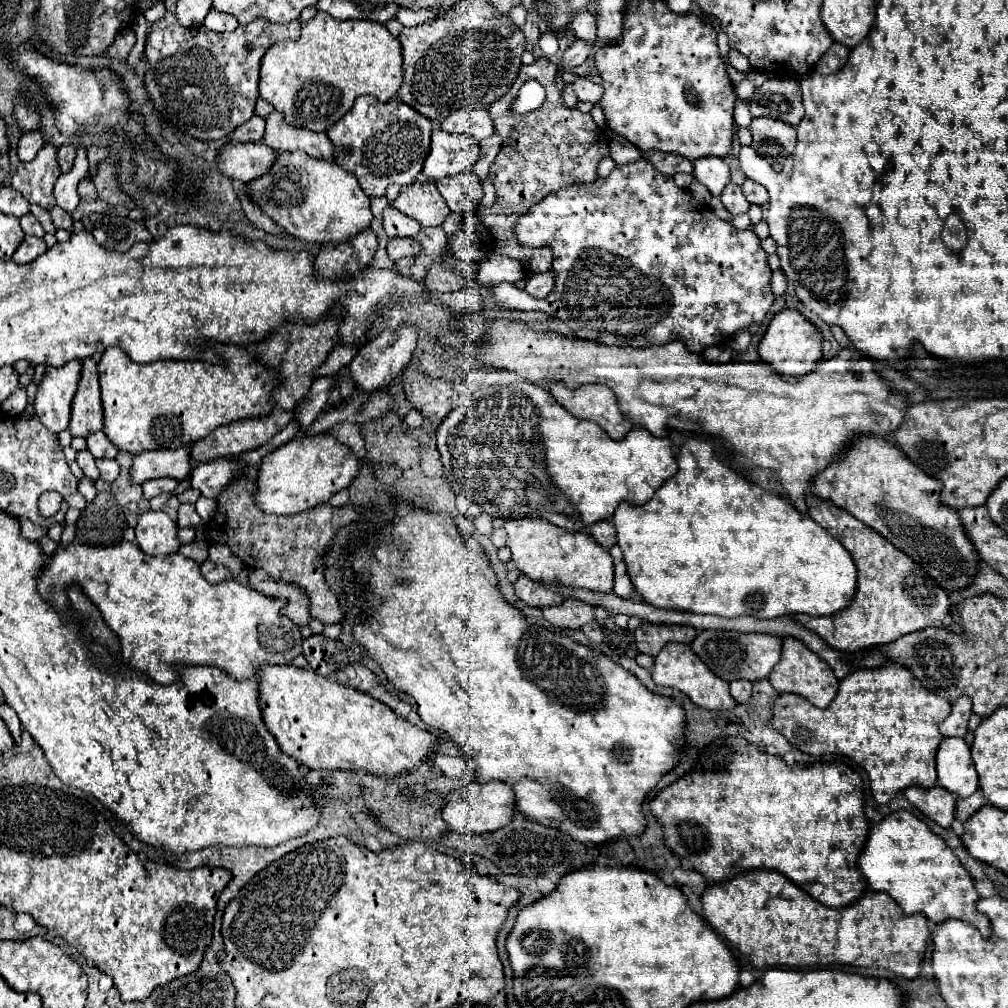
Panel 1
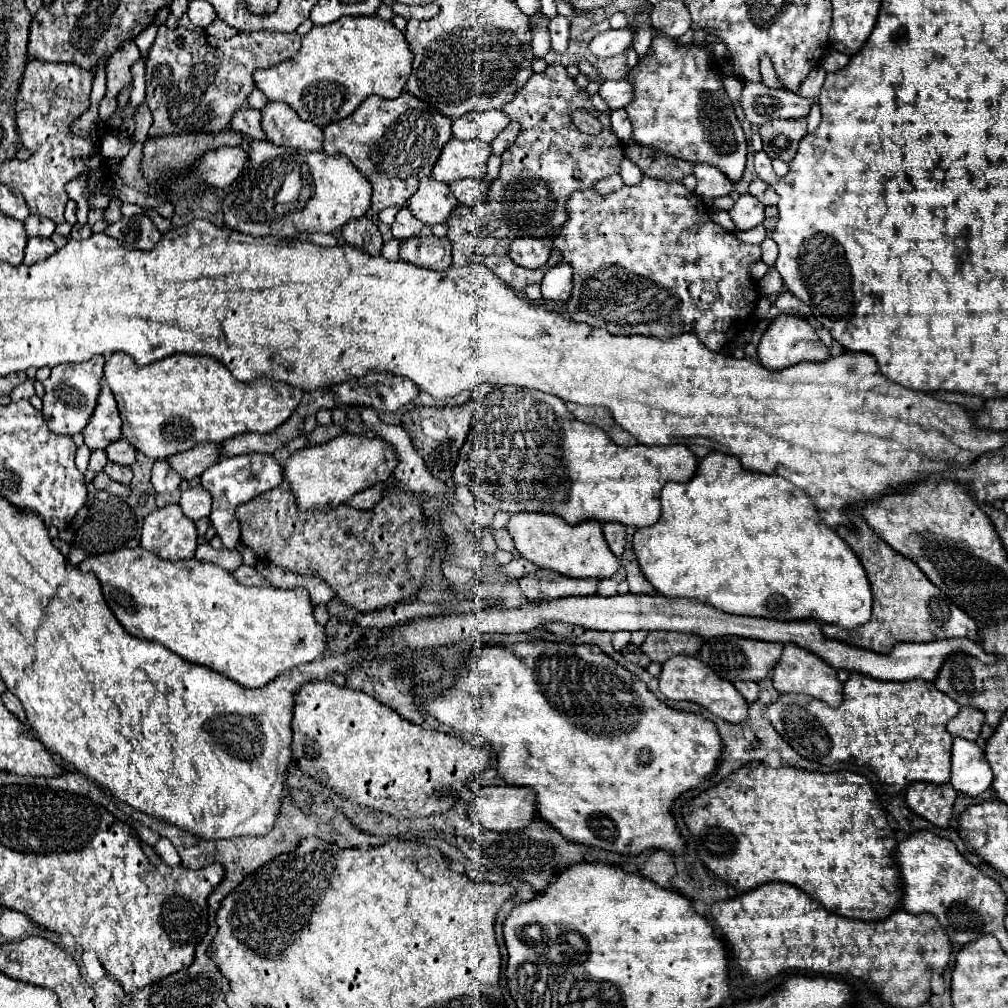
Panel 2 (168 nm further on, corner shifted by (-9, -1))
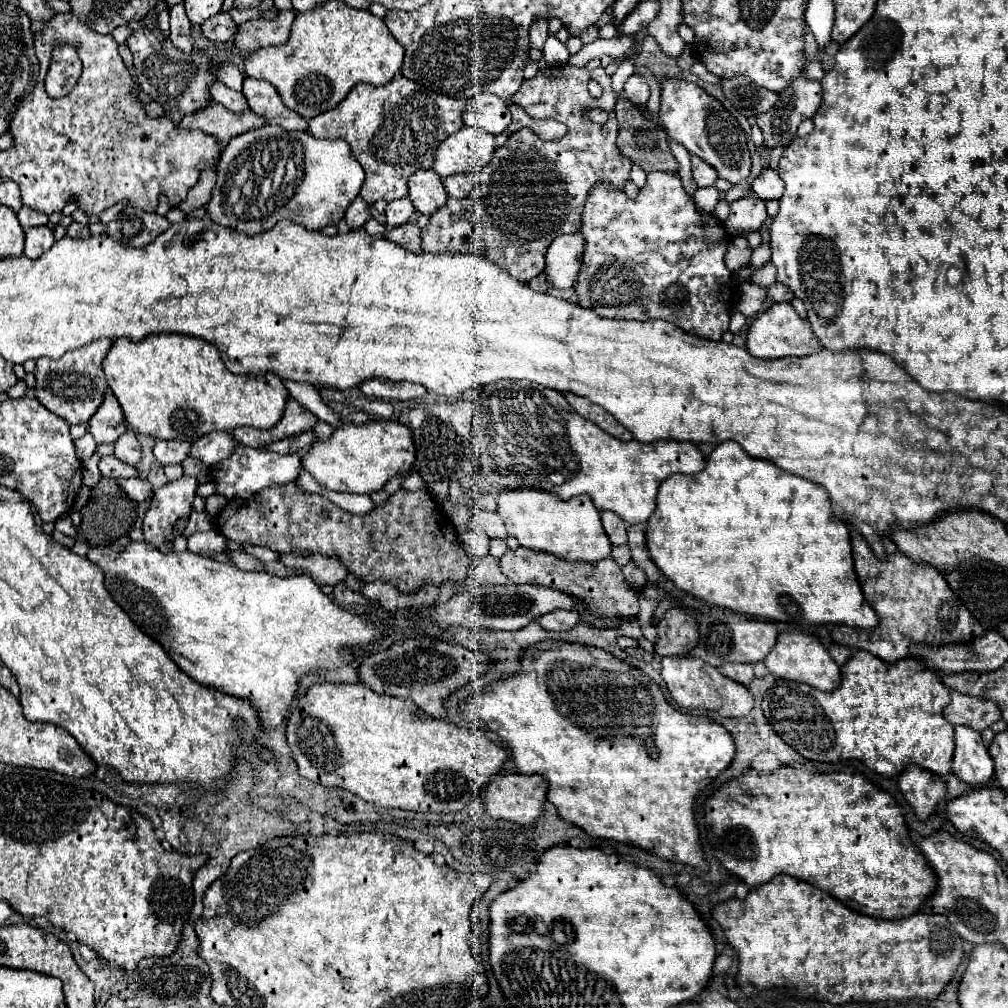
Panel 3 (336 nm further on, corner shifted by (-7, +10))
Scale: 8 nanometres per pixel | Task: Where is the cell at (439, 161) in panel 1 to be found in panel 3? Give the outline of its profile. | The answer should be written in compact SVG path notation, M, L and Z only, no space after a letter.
M463 126L459 132L447 136L435 152L433 170L439 176L457 172L481 172L495 150L495 136L481 128Z

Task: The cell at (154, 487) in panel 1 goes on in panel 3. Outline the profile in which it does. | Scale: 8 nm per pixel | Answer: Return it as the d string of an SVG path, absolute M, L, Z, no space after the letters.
M157 440L153 454L161 466L181 464L189 456L189 446L191 446L189 442L179 442L179 440Z

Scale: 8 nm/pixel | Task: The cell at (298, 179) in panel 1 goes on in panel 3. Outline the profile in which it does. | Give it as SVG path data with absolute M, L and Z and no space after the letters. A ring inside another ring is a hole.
M263 126L251 132L245 132L241 136L235 136L223 150L219 164L217 164L217 184L211 192L211 200L207 204L207 214L213 222L229 226L233 230L245 232L245 234L259 234L263 230L273 228L279 220L287 218L295 224L305 226L307 230L321 230L327 224L337 224L347 206L359 196L361 184L365 182L365 172L361 164L351 154L351 148L343 140L317 140L309 132L291 132L283 130L279 126ZM269 162L295 162L295 178L291 182L275 184L269 192L269 198L265 200L265 190L269 188L269 174L273 170L273 164Z

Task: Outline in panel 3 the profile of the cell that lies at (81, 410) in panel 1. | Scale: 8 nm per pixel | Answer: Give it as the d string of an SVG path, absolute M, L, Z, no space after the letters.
M107 392L99 410L91 416L89 432L97 444L113 444L125 430L127 424L123 418L123 410L117 398L111 392Z

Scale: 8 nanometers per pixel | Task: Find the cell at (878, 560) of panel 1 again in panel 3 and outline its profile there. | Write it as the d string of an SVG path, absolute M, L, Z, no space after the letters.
M849 524L851 542L853 542L853 558L855 572L859 576L863 594L867 602L879 616L879 624L863 630L841 626L841 630L833 628L831 638L837 636L841 644L851 648L861 648L877 658L893 664L907 656L909 644L925 642L925 644L953 644L953 642L969 642L973 636L983 636L983 626L973 618L973 614L957 600L945 582L943 574L925 562L911 562L907 554L899 552L889 538L883 538L883 546L887 558L877 558L869 544L863 540L861 532Z

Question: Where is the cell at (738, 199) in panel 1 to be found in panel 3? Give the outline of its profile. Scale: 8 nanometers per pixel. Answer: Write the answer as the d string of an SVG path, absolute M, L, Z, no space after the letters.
M747 192L745 198L729 202L731 214L725 220L727 234L735 234L737 230L759 230L761 224L767 220L765 200L761 200L757 194Z

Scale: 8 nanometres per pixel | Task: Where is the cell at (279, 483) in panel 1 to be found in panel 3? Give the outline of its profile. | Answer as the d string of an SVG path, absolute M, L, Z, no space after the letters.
M377 420L359 426L341 424L327 440L315 442L301 456L303 470L309 472L323 488L355 494L371 494L381 490L391 476L411 468L413 462L415 446L409 428L391 420Z

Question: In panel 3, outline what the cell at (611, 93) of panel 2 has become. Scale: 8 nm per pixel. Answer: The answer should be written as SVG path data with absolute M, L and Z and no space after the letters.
M635 74L629 76L629 80L625 82L623 92L637 106L645 106L647 100L649 100L649 86L647 86L647 82L641 76L635 76Z

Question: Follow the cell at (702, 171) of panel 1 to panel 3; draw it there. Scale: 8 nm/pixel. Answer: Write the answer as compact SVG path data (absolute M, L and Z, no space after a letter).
M691 158L691 162L693 162L693 178L695 178L695 182L699 186L711 186L711 184L715 184L715 180L719 176L715 174L713 166L705 164L701 158Z

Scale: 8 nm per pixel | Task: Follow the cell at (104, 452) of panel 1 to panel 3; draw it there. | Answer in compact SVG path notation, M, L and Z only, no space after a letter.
M131 428L113 446L115 446L115 456L119 460L123 460L131 466L135 466L141 460L141 446L139 446L139 442L135 438L135 432Z

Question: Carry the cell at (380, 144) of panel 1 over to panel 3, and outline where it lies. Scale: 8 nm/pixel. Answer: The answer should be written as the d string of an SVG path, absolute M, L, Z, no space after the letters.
M395 76L385 86L357 84L347 98L333 110L309 120L309 132L315 138L343 138L349 142L353 156L363 166L367 178L361 198L367 204L375 200L397 200L409 192L407 180L421 168L431 168L435 150L449 134L463 126L461 114L467 100L455 100L403 78Z

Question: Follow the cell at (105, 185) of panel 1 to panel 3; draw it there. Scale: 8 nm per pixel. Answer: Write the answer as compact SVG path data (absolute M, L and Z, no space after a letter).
M211 102L211 106L207 106L205 110L184 116L178 126L183 129L197 127L205 134L215 136L223 144L227 144L231 138L235 138L243 132L255 130L255 128L261 128L263 124L265 124L265 120L251 110L233 114L227 108L219 106L217 102Z

